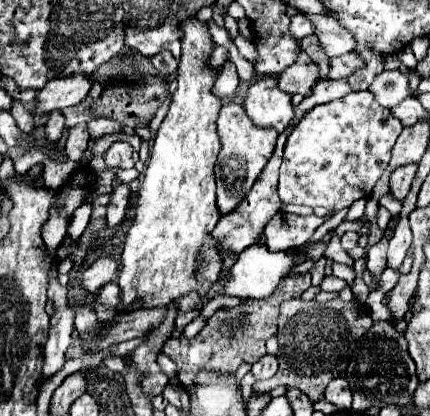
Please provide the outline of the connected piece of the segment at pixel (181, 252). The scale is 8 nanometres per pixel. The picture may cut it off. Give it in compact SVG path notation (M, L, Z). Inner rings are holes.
M190 16L178 22L182 32L182 56L178 66L178 90L172 94L168 114L156 132L150 160L142 174L138 188L138 202L134 206L134 218L126 232L122 266L118 272L118 286L122 288L122 304L118 310L128 308L134 298L144 300L144 308L170 306L166 320L148 334L148 344L136 348L130 358L138 372L142 372L142 388L148 396L156 396L168 382L168 376L156 364L156 354L164 342L176 330L176 298L196 290L200 296L218 280L222 268L216 252L216 242L210 232L220 220L216 208L216 178L214 164L220 152L220 140L216 132L216 118L222 108L222 98L214 96L212 88L218 70L210 66L210 56L216 48L206 22Z

